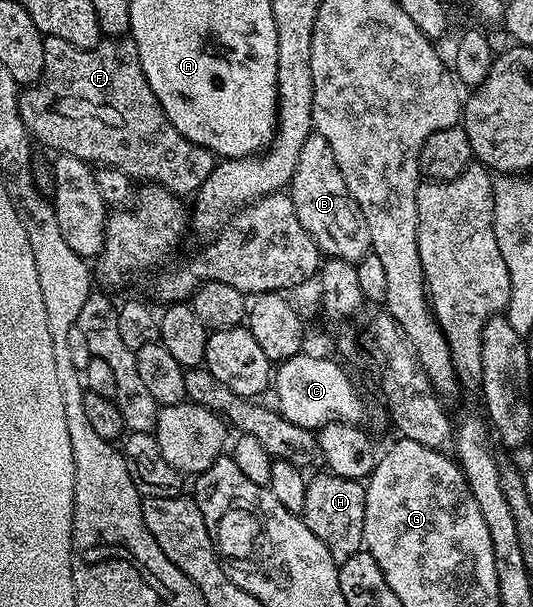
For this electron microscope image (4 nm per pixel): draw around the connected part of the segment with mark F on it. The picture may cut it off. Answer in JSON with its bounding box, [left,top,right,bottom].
[18,36,216,196]

